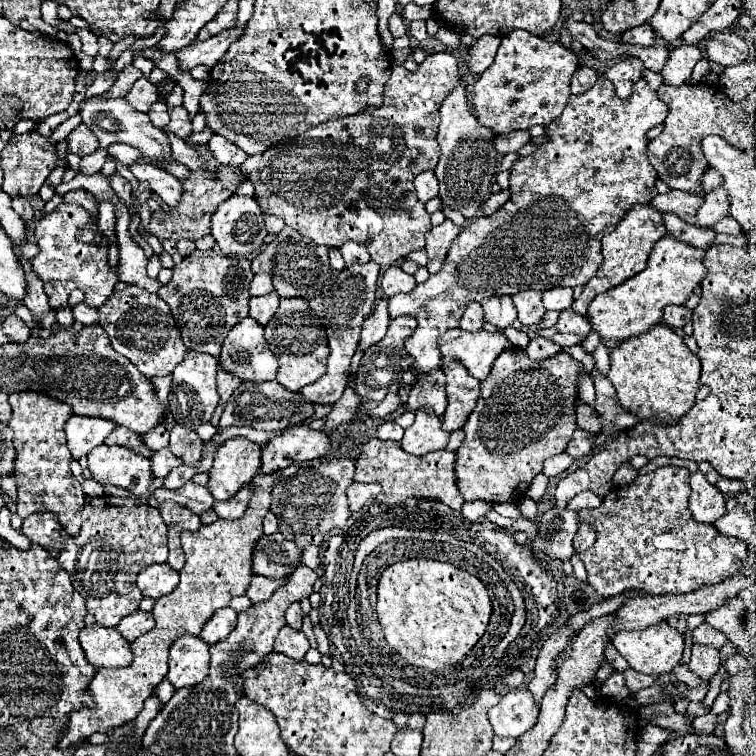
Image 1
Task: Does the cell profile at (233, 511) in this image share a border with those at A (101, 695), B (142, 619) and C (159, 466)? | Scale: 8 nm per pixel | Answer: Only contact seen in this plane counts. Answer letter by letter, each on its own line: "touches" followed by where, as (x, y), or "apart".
A: touches (244, 510)
B: apart
C: apart

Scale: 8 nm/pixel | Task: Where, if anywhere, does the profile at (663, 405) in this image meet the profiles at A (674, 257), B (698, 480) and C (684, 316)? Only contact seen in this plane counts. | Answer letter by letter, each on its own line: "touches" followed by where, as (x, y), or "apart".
A: touches (641, 334)
B: apart
C: touches (667, 325)

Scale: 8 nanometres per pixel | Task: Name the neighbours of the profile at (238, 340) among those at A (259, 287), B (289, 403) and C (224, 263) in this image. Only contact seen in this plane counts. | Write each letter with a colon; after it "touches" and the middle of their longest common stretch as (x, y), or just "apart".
A: apart
B: touches (258, 381)
C: touches (227, 335)

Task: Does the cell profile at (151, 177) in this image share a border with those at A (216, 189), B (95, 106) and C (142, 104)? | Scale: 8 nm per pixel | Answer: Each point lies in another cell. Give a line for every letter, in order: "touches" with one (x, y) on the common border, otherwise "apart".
A: touches (181, 195)
B: touches (152, 163)
C: apart

